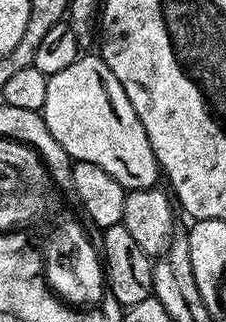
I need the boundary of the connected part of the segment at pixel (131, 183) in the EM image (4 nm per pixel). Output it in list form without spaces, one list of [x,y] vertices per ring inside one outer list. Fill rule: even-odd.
[[[81,53],[80,57],[62,68],[62,72],[54,72],[48,75],[46,84],[46,104],[42,111],[42,117],[50,136],[63,150],[68,153],[69,159],[78,162],[98,164],[102,172],[110,172],[118,184],[122,184],[125,191],[150,190],[161,181],[162,171],[156,162],[154,148],[150,148],[150,140],[146,136],[146,128],[142,120],[138,120],[138,112],[134,112],[134,104],[122,92],[122,84],[118,84],[118,76],[110,72],[110,68],[99,53]]]

